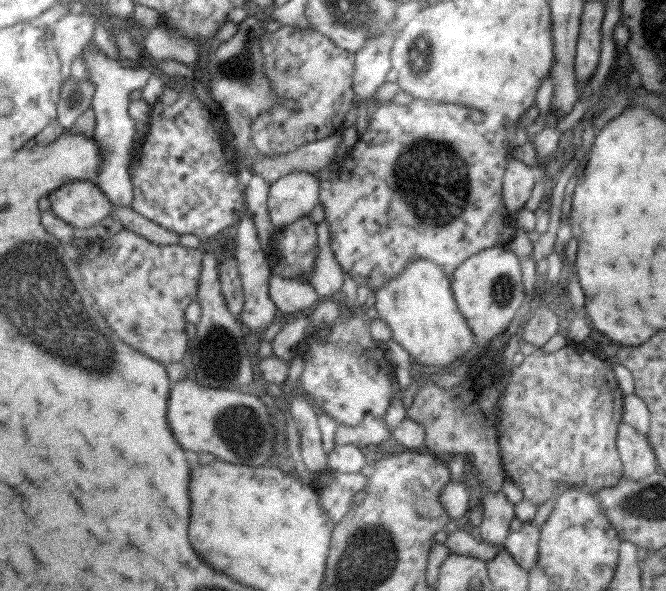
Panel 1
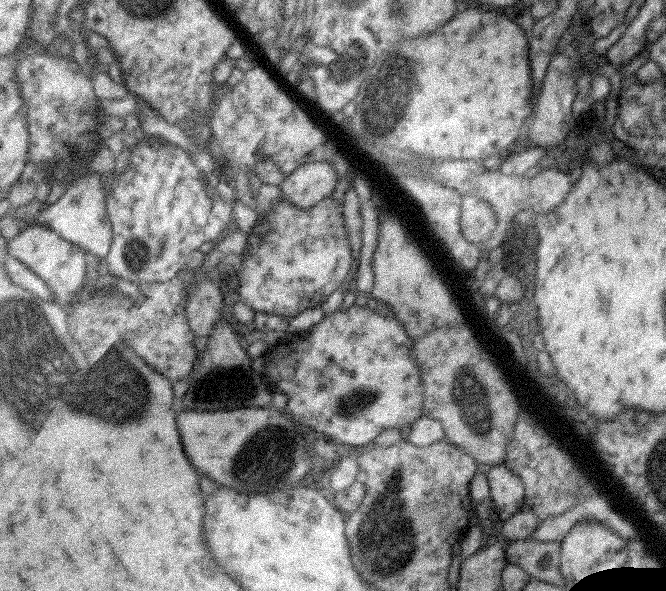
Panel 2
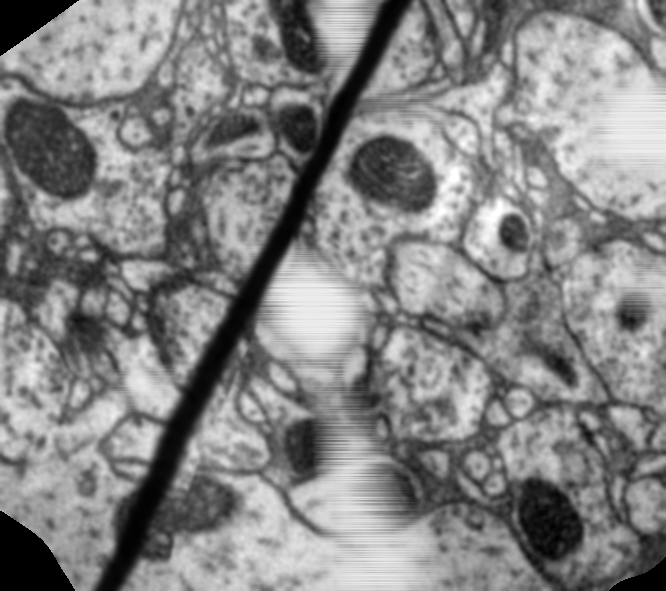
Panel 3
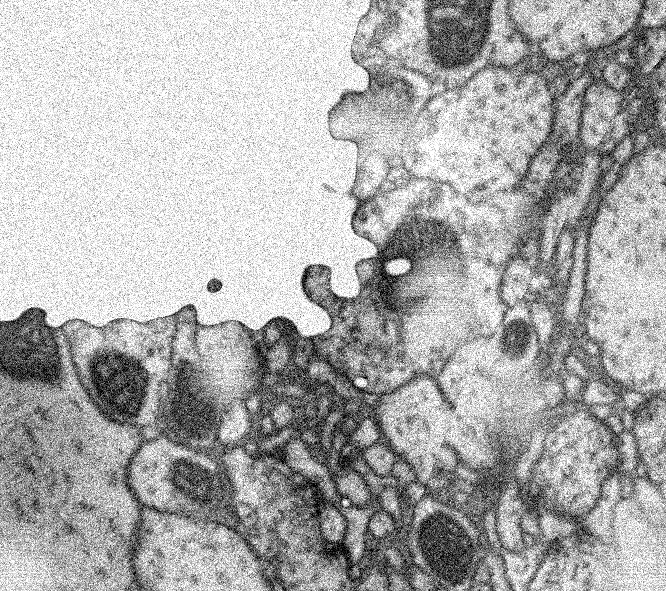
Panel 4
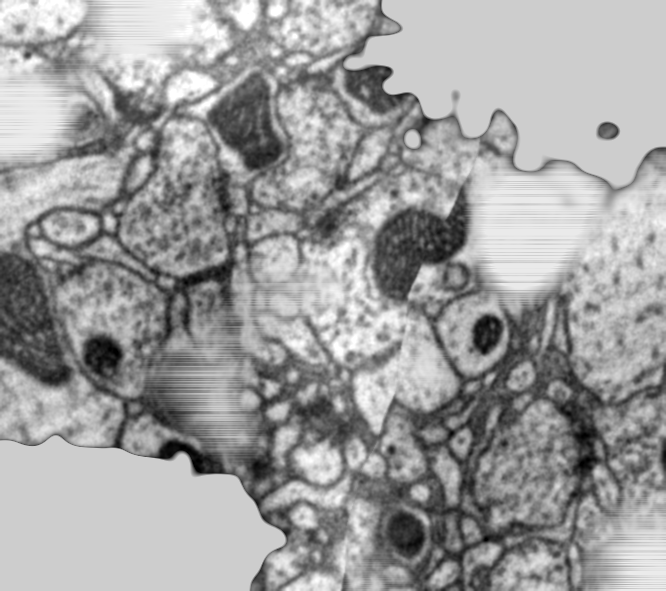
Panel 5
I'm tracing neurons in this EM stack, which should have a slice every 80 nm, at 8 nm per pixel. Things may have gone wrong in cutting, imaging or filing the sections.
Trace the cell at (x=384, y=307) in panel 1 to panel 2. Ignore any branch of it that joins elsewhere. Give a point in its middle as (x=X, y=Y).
(x=414, y=270)

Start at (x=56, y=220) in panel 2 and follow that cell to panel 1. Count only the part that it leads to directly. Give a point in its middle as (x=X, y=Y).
(x=116, y=130)

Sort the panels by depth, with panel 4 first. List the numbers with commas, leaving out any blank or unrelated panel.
4, 5, 1, 3, 2

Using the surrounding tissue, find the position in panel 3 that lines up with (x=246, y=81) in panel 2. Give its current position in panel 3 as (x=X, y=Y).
(x=212, y=190)

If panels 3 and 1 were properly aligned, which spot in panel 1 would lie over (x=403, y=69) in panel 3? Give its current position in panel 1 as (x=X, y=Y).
(x=505, y=101)

